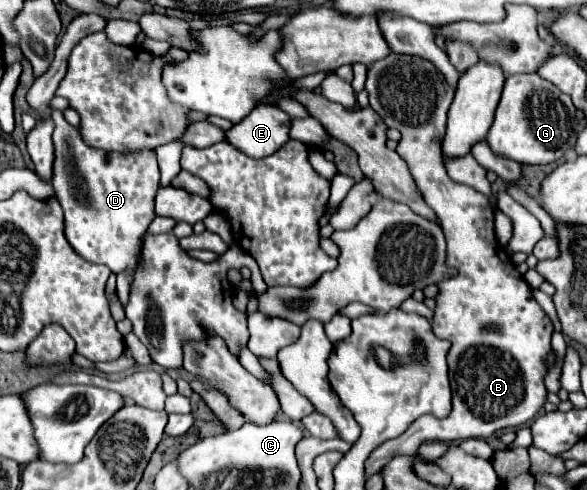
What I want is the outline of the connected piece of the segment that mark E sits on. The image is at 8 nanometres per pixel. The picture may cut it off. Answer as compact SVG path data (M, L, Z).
M258 105L244 121L236 123L226 139L242 149L248 157L262 159L288 141L288 125L292 117L274 105Z

